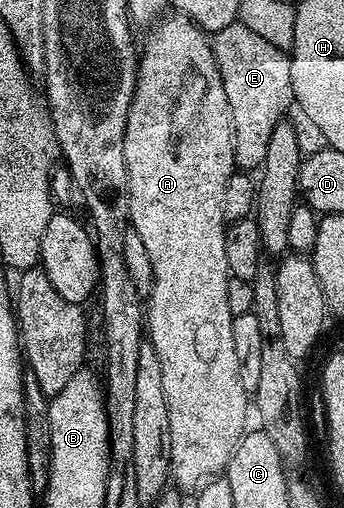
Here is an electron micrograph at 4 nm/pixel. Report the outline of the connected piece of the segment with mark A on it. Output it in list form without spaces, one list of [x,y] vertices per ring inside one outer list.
[[[174,16],[165,21],[160,20],[146,34],[145,41],[155,39],[153,51],[159,55],[146,55],[146,53],[140,52],[137,61],[137,84],[131,97],[123,137],[123,157],[127,165],[127,181],[129,182],[129,223],[132,230],[139,233],[143,246],[147,248],[147,257],[151,257],[151,269],[153,270],[153,284],[147,296],[147,339],[153,344],[155,353],[159,353],[159,366],[163,368],[163,393],[167,397],[167,417],[171,417],[171,465],[169,466],[171,479],[178,488],[193,487],[192,489],[197,489],[206,481],[220,476],[224,472],[225,466],[229,464],[231,453],[235,453],[235,445],[239,445],[241,436],[247,430],[245,418],[251,415],[251,395],[250,392],[243,389],[243,381],[239,381],[239,369],[233,367],[234,315],[227,305],[227,285],[231,276],[225,248],[227,220],[223,213],[223,189],[227,189],[227,181],[235,174],[231,108],[228,105],[220,70],[216,65],[216,57],[212,53],[208,36],[197,24],[191,22],[188,16]]]

